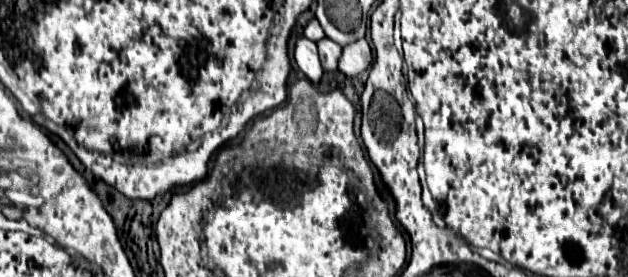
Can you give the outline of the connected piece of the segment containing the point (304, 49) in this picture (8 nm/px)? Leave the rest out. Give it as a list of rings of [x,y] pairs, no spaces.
[[[298,37],[296,39],[296,45],[294,45],[294,59],[300,67],[300,71],[312,81],[312,83],[318,83],[324,69],[320,65],[320,59],[318,59],[318,49],[316,49],[316,43],[306,39],[306,37]]]

